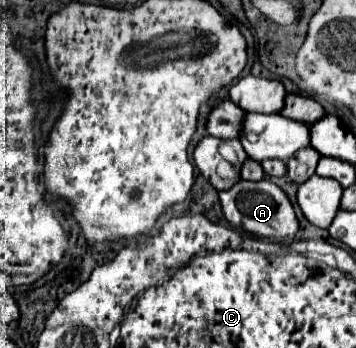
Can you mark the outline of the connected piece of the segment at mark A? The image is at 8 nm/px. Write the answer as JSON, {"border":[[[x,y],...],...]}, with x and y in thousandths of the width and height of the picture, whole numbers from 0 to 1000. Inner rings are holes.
{"border":[[[674,514],[652,543],[618,549],[618,583],[640,641],[657,652],[691,658],[713,681],[787,693],[787,687],[820,681],[837,664],[837,629],[831,629],[820,583],[809,578],[803,555],[753,514],[736,514],[719,526]]]}

